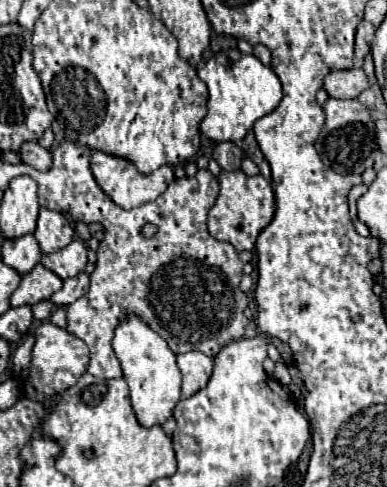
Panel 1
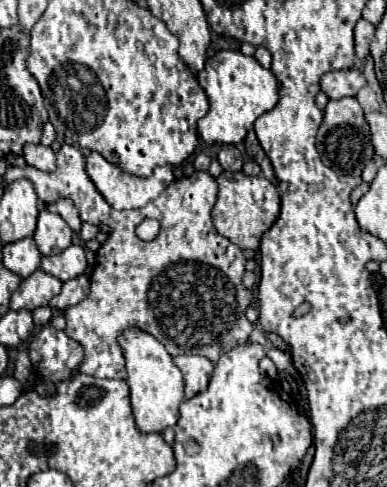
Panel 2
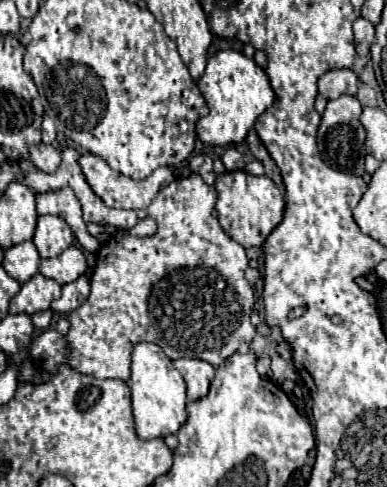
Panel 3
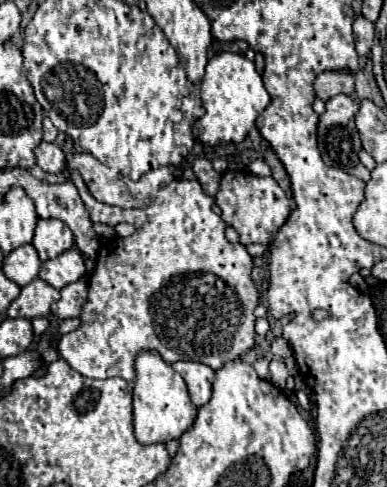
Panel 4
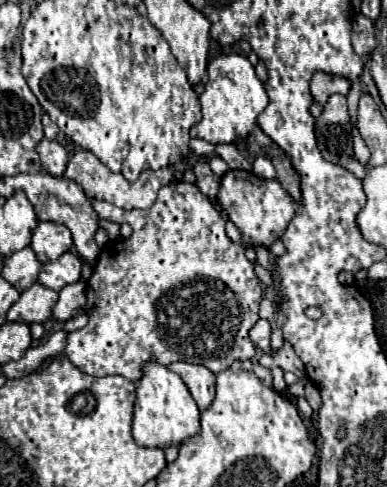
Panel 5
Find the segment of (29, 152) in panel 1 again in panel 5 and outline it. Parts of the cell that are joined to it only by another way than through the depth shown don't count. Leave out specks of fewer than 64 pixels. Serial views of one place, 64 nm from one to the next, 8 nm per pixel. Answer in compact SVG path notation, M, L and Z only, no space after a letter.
M42 140L38 144L42 168L46 172L52 172L54 176L62 176L68 164L68 152L64 146L60 146L56 140Z

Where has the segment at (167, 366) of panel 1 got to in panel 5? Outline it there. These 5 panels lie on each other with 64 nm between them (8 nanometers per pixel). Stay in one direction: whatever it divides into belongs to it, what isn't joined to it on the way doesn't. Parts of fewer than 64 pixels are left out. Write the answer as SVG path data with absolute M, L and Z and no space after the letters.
M156 362L146 364L144 376L136 388L136 406L134 406L134 422L132 436L138 446L144 448L168 448L180 446L184 440L200 434L200 410L190 396L186 384L166 366Z

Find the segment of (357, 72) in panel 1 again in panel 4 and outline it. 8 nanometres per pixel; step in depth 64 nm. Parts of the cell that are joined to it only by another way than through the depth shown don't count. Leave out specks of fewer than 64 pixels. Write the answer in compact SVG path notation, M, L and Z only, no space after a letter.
M320 72L314 80L314 92L324 102L336 94L352 94L354 76L350 72Z

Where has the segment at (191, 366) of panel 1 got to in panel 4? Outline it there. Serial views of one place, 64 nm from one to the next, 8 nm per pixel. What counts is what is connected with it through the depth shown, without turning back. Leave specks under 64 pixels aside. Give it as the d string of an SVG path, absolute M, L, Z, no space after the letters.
M174 362L172 368L184 378L194 406L204 406L212 398L214 370L200 362Z

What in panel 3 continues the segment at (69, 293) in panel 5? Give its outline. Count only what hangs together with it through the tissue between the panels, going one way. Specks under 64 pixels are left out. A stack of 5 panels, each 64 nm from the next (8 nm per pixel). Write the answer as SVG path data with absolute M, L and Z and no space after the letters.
M86 276L62 286L62 296L52 302L52 312L60 316L68 316L72 310L82 306L90 294L90 282Z

